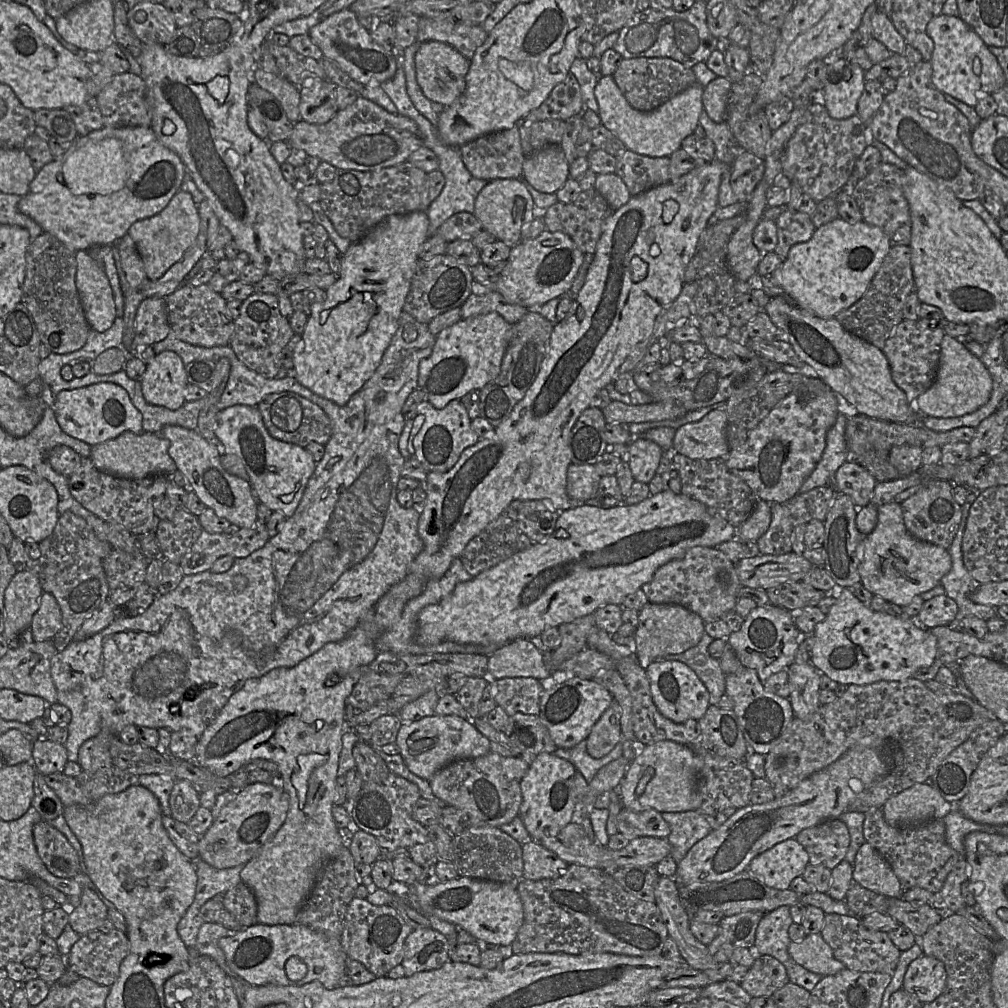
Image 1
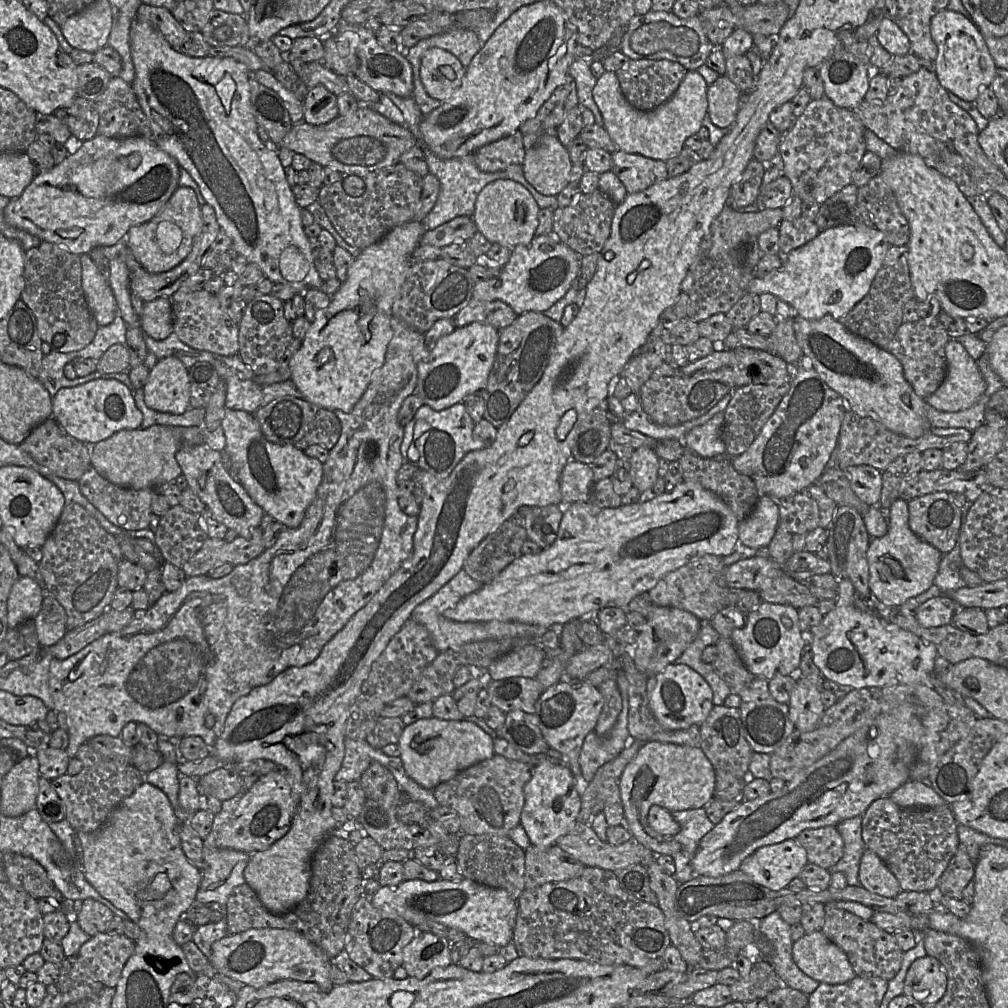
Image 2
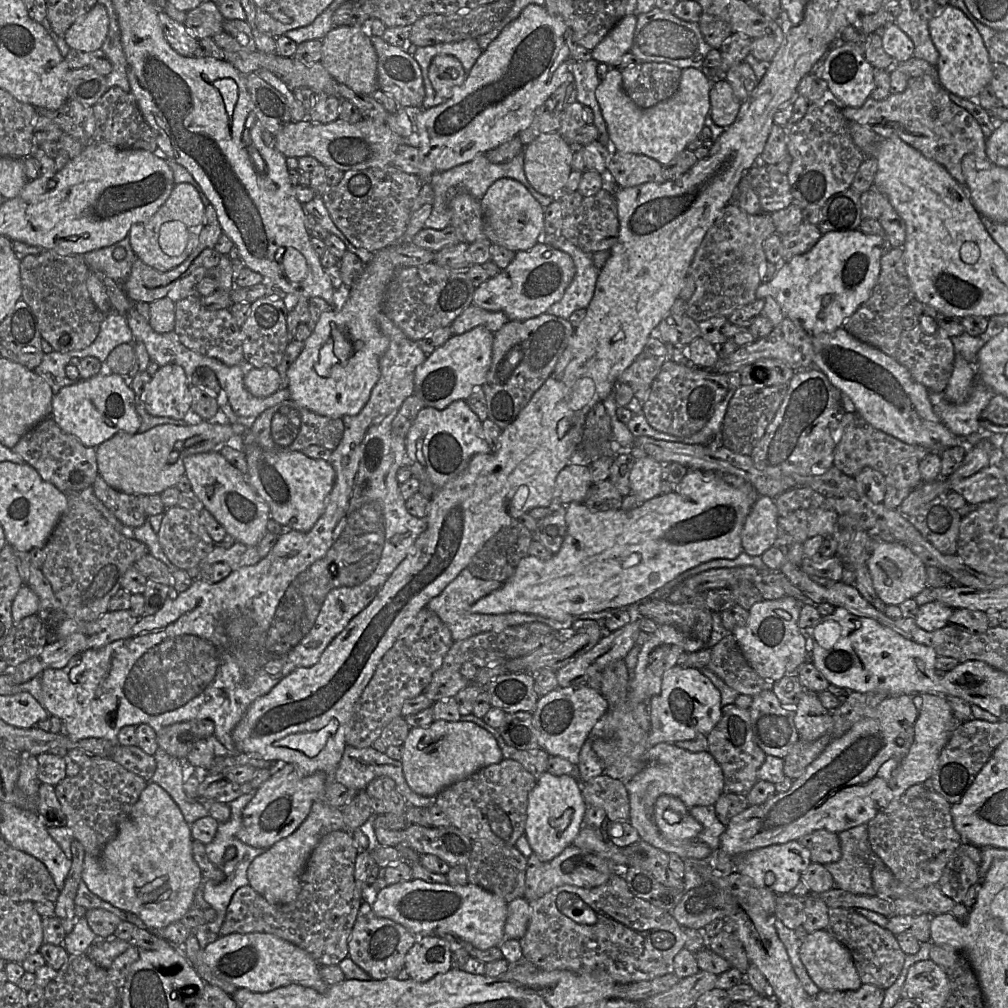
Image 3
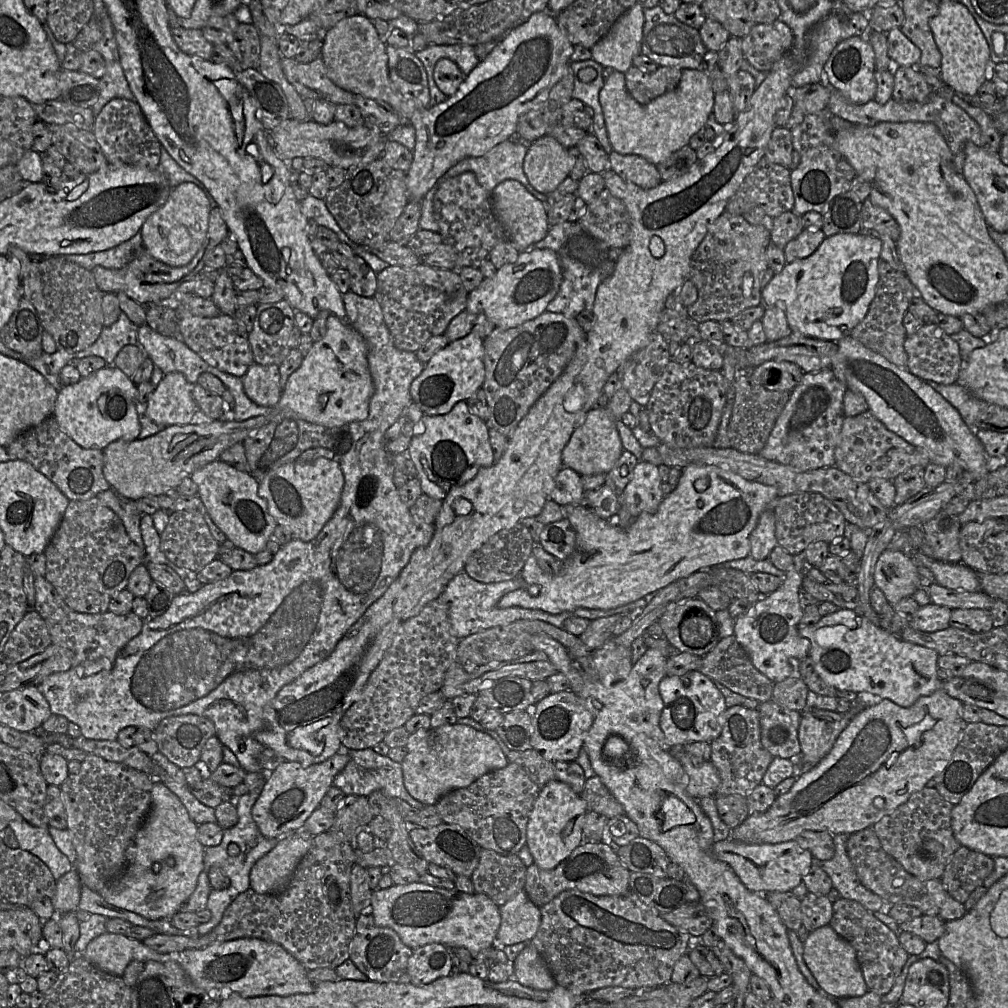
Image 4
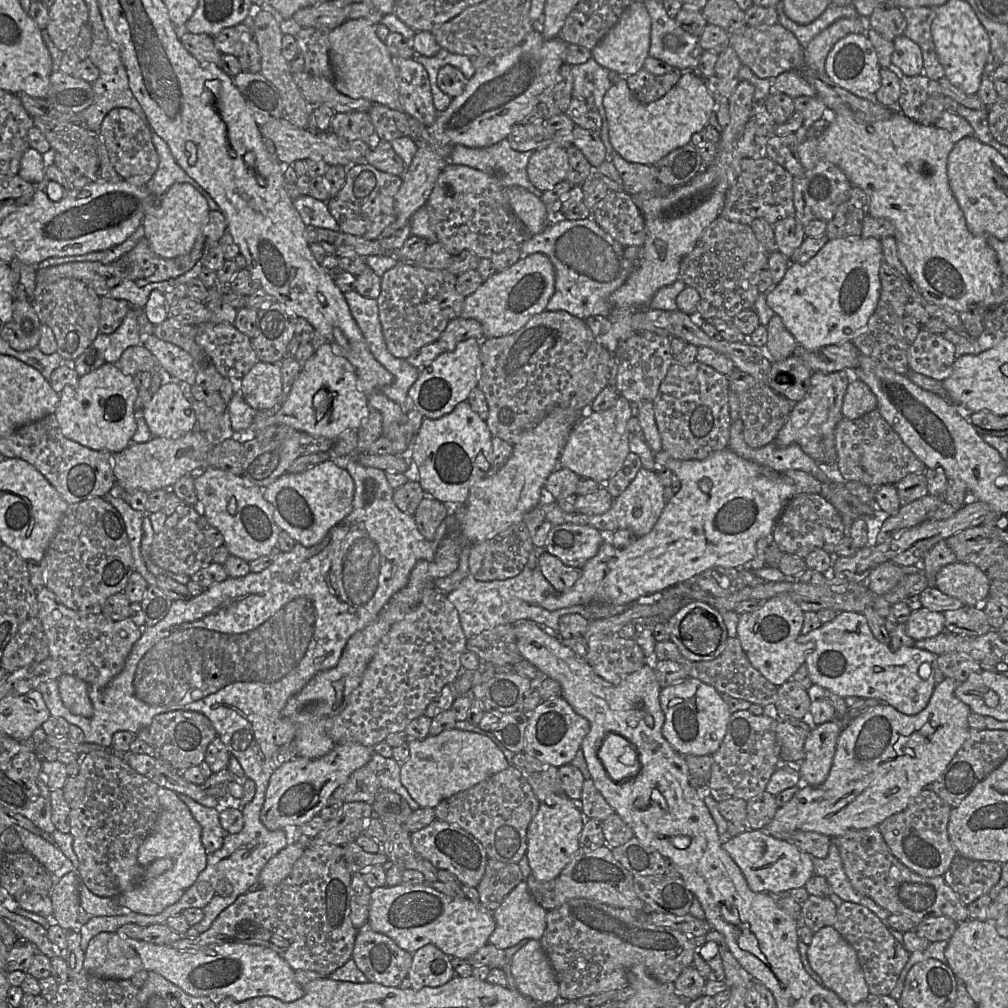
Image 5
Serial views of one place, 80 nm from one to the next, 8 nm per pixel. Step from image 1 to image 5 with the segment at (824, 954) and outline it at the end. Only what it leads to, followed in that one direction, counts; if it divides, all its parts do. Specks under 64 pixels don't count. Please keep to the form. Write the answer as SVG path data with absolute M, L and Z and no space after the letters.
M833 926L823 927L813 934L808 945L807 958L813 971L821 977L822 985L835 992L845 1004L856 1004L869 997L870 993L856 951Z

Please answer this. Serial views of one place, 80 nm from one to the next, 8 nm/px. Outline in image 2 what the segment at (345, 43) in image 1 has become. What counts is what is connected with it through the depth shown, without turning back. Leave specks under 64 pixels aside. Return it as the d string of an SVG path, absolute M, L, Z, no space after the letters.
M341 19L329 34L342 34L342 37L348 37L350 45L356 49L359 66L355 76L358 79L379 93L391 92L400 97L412 96L414 88L413 71L407 57L397 50L384 48L376 39L375 34L363 25L351 25Z

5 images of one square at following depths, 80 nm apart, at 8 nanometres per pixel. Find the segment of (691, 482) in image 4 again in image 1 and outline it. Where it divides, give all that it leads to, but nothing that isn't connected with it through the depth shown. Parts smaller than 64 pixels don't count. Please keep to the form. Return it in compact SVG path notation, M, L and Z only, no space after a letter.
M663 491L654 496L649 496L638 504L618 504L611 508L601 508L585 503L573 502L573 507L560 512L553 532L545 540L533 543L526 550L515 552L507 559L472 577L468 581L458 583L454 590L442 601L437 604L425 606L418 614L415 638L419 644L425 646L436 645L444 641L488 646L505 645L518 638L531 639L533 637L539 637L546 628L560 626L583 615L594 613L601 606L608 604L621 605L627 595L641 589L644 584L650 582L656 570L661 566L670 561L683 558L691 548L698 546L716 548L723 542L731 541L736 537L736 529L719 515L711 514L701 502L682 493L675 494L671 491Z

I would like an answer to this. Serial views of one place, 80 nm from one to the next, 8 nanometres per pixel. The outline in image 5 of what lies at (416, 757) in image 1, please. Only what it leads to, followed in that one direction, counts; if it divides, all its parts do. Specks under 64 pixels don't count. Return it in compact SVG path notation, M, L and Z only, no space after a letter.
M457 728L423 739L410 739L408 745L410 755L401 764L400 780L421 807L435 808L442 800L473 787L511 765L492 739Z

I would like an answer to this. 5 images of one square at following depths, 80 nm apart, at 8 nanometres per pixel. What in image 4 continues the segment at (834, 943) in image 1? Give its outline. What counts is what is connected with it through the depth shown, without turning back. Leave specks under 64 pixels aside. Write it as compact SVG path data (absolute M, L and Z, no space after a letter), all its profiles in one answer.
M841 896L833 903L829 926L854 948L868 990L880 996L887 994L910 955L899 942L898 936L859 902Z

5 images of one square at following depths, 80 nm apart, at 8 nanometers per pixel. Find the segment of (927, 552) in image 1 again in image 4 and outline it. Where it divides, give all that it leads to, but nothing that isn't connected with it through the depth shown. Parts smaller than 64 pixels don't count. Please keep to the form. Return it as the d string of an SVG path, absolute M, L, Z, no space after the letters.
M884 550L875 566L874 584L891 605L912 596L920 586L921 576L914 559L897 550Z

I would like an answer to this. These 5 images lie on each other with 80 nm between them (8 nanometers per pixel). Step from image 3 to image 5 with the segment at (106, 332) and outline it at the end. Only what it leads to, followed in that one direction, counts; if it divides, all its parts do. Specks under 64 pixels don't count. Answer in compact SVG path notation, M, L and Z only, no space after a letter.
M131 308L113 333L99 333L90 347L101 352L106 363L115 364L128 347L141 344L136 309Z

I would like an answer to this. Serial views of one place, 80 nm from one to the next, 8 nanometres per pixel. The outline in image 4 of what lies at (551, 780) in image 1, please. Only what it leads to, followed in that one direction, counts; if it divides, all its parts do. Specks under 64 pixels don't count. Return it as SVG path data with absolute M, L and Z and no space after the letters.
M554 779L539 790L526 828L526 845L539 868L555 868L583 843L586 813L586 802L564 782Z

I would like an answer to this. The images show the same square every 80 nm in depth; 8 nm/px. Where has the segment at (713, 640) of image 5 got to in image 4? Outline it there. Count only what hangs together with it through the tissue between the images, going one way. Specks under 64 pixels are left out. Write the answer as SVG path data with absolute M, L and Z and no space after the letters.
M702 610L688 613L680 625L682 642L693 649L706 646L712 639L714 628L709 616Z

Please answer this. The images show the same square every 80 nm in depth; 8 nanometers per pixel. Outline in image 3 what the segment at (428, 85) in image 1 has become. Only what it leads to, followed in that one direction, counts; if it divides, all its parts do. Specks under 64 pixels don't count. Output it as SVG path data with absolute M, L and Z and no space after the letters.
M436 55L428 68L435 92L445 100L452 96L454 88L463 84L466 75L461 62L451 55Z

